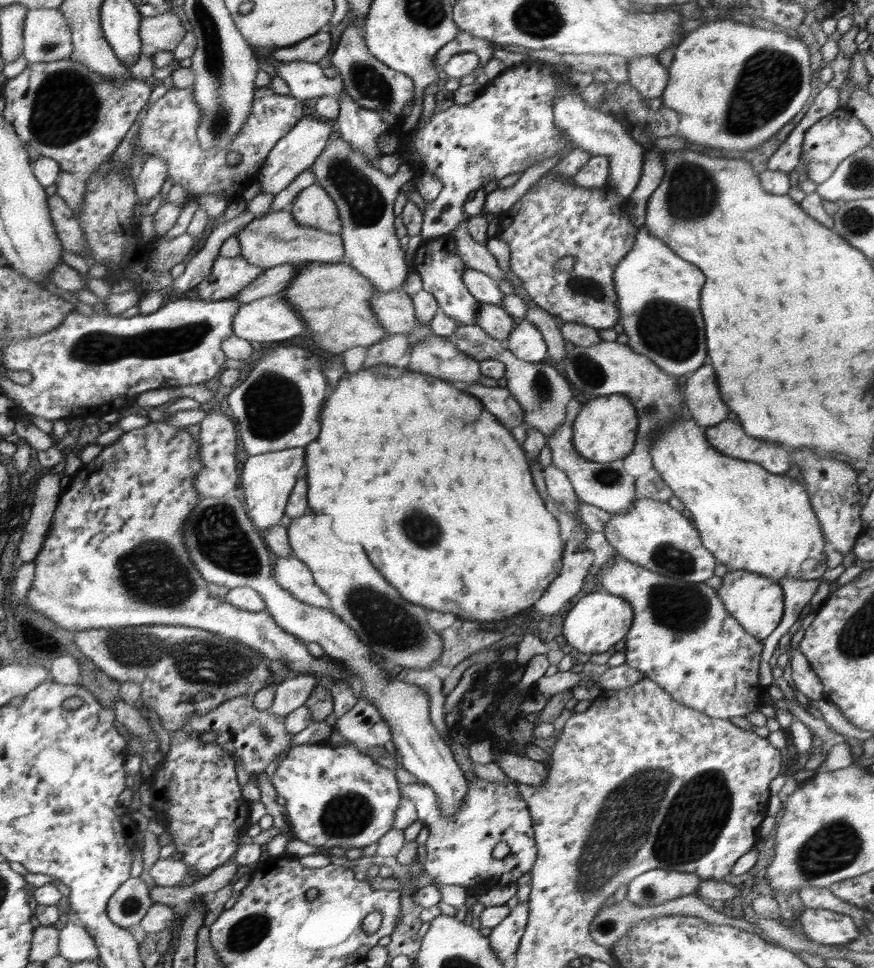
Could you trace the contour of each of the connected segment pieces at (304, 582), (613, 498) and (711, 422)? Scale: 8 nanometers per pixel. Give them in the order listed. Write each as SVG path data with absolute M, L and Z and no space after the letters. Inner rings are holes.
M294 555L277 558L273 571L275 580L298 600L328 609L330 598L315 583L310 568L297 559Z
M562 422L558 431L548 437L547 445L552 451L552 465L562 470L572 483L573 490L579 501L612 514L624 514L631 510L636 499L636 477L628 474L624 469L622 460L604 464L592 462L583 458L575 449L572 443L573 429L568 422Z
M704 363L685 382L682 391L688 410L698 427L712 427L726 420L728 408L720 400L716 376L710 364Z

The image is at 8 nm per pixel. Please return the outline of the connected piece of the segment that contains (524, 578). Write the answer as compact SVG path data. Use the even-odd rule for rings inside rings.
M381 364L360 369L356 373L346 372L344 377L340 378L334 392L324 402L324 408L320 410L320 426L322 428L318 438L310 442L310 446L305 447L305 466L308 469L305 480L308 482L309 512L332 516L334 534L346 543L358 542L358 545L366 551L374 568L394 586L402 598L406 598L406 601L425 606L429 610L452 612L462 619L474 619L480 622L500 621L522 614L534 606L540 594L548 588L548 584L558 577L562 569L562 552L565 543L560 536L556 516L545 508L535 488L524 450L509 430L500 421L496 422L495 416L484 410L480 399L465 392L460 385L454 387L448 381L444 381L444 378L412 371L402 364L394 367Z

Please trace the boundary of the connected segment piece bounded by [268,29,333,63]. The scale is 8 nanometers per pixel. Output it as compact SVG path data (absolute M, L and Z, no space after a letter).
M323 29L314 36L305 38L292 46L277 48L270 53L268 59L272 62L304 60L304 62L318 63L328 54L328 50L332 48L332 43L332 36L327 29Z

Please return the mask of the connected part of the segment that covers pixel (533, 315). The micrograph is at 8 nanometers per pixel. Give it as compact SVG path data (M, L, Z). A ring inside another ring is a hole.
M531 299L526 301L526 316L524 319L534 323L544 341L547 344L547 354L552 357L552 360L562 363L564 356L568 354L565 346L565 338L562 336L560 329L557 326L556 320L552 318L550 313L544 311L538 304L535 304Z

